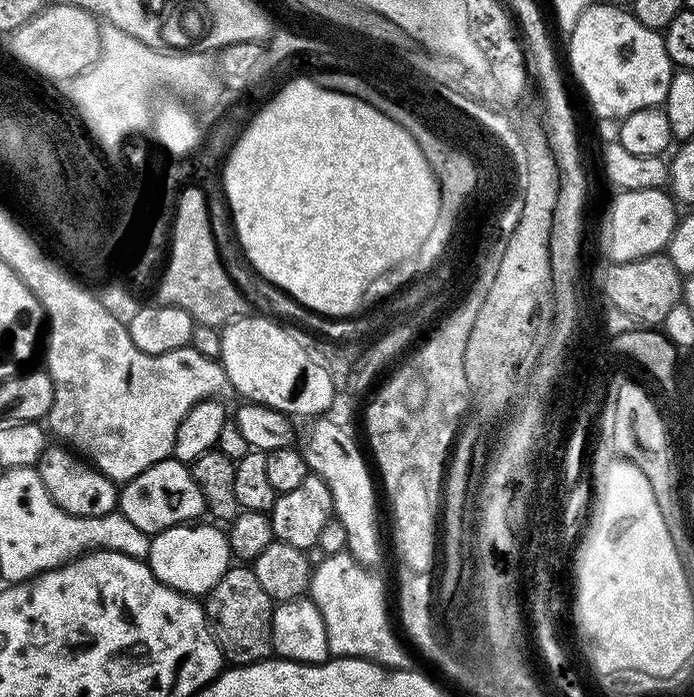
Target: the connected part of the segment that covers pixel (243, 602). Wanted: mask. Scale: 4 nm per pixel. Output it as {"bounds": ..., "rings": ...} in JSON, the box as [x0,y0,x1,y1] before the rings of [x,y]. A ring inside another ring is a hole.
{"bounds":[203,566,274,665],"rings":[[[229,566],[215,586],[203,597],[204,617],[220,652],[229,665],[256,664],[269,659],[272,650],[272,610],[274,602],[262,590],[258,578],[248,566]]]}

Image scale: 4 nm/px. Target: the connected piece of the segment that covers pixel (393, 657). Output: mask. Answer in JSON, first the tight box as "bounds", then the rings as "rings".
{"bounds":[310,550,408,668],"rings":[[[347,550],[333,552],[312,569],[310,598],[326,622],[326,642],[329,653],[337,656],[361,656],[385,668],[408,668],[408,656],[392,633],[388,608],[384,605],[384,584],[365,565],[355,560]]]}

